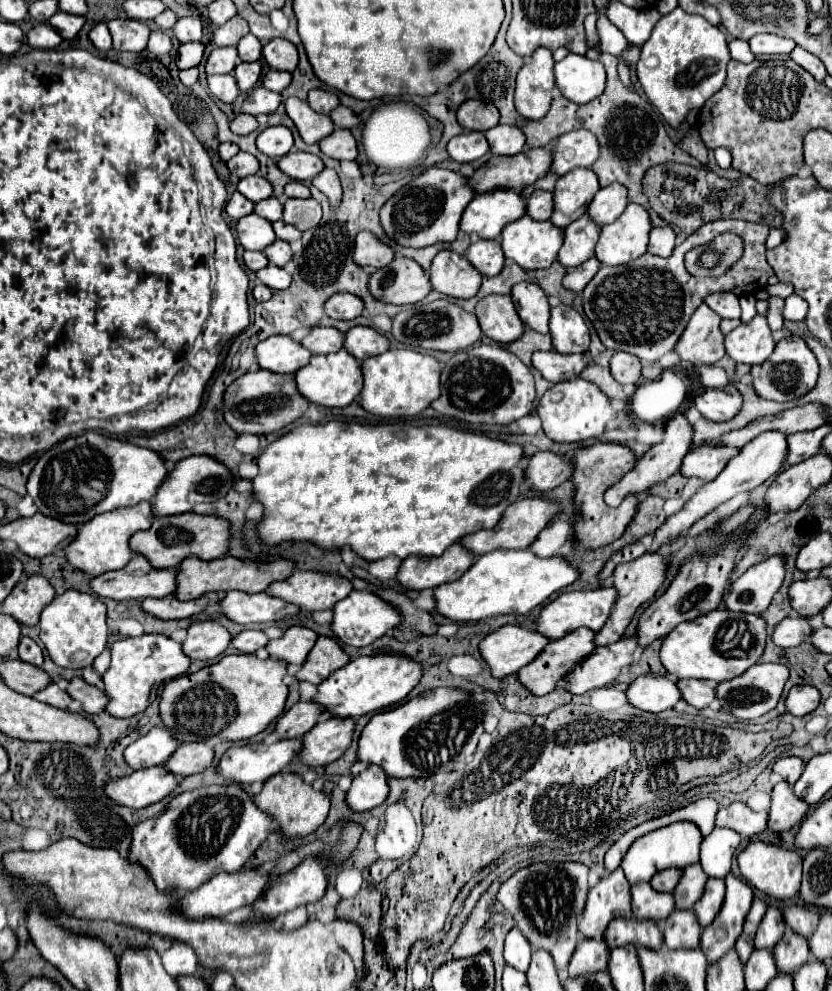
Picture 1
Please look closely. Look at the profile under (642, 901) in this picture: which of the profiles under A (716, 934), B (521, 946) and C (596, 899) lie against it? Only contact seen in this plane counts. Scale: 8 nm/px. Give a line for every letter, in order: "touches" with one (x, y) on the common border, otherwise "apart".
A: apart
B: apart
C: touches (631, 900)

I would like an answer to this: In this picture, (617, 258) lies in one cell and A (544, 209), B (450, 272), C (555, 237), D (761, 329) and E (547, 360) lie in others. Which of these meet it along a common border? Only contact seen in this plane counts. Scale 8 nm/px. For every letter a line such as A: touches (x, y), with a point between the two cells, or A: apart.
A: apart
B: apart
C: apart
D: apart
E: apart

